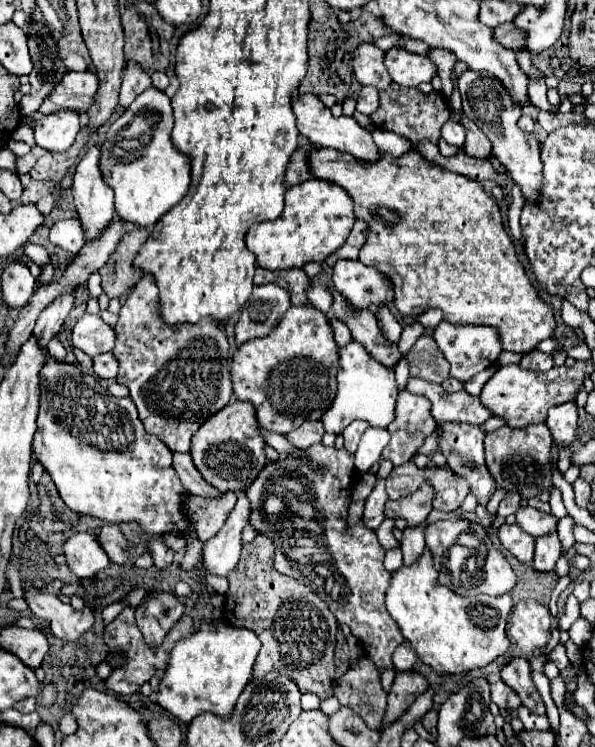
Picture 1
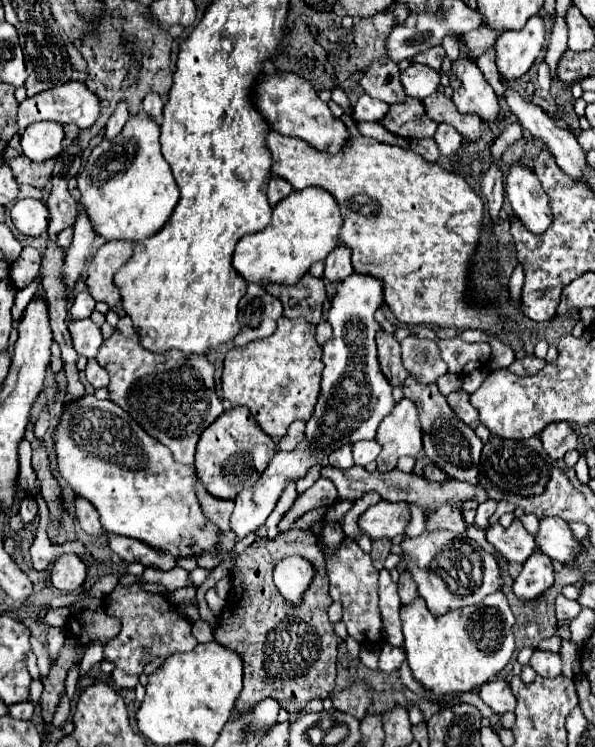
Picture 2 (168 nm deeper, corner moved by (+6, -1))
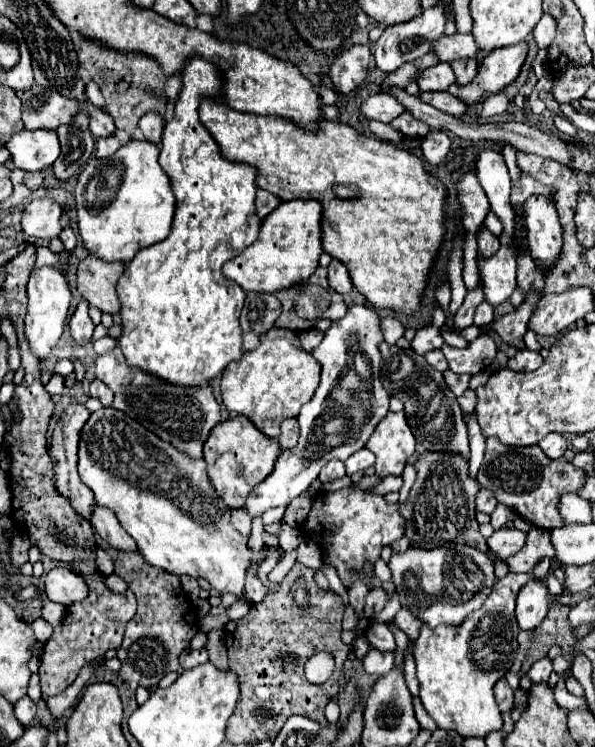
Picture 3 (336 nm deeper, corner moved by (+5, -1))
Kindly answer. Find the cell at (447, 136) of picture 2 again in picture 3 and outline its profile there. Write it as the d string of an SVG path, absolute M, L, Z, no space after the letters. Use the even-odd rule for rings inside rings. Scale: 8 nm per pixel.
M433 131L423 137L421 151L423 151L423 157L431 165L441 165L441 163L445 163L447 155L451 151L451 141L443 131Z

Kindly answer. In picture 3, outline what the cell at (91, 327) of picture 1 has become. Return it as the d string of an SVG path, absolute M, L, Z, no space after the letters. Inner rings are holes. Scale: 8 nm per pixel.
M81 301L81 303L77 305L77 309L75 309L75 313L73 313L71 319L69 319L71 337L73 337L77 343L85 345L85 343L91 341L93 329L95 329L95 325L93 325L93 321L91 321L91 317L89 317L89 303L87 303L87 301Z

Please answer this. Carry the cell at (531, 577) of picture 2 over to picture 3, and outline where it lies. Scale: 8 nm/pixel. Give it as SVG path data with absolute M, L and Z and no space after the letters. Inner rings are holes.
M531 579L517 595L515 617L519 627L523 631L537 629L537 625L541 625L541 621L547 615L547 605L549 605L549 591L545 581Z

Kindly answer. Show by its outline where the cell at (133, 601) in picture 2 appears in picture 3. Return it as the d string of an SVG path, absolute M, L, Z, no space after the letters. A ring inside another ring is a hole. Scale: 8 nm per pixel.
M119 553L115 559L115 573L127 581L129 589L137 595L137 605L139 605L137 615L129 621L129 625L125 629L123 643L117 649L117 657L121 661L119 675L129 685L129 689L133 689L133 691L137 687L155 687L163 679L163 675L179 669L181 651L189 647L189 641L199 631L199 625L197 625L199 619L195 613L195 607L193 607L191 599L185 595L177 575L169 575L161 569L153 569L151 565L147 565L143 561L143 557L139 553Z

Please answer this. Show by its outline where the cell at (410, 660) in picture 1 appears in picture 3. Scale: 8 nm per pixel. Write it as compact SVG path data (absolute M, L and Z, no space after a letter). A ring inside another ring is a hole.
M369 649L369 653L361 659L363 661L363 669L367 673L373 675L385 675L387 671L393 669L395 665L395 655L391 651L377 651L377 649Z

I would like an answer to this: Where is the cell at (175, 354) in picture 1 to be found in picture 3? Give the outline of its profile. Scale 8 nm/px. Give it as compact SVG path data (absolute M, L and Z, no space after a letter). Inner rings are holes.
M113 349L111 353L97 357L95 365L97 365L97 379L101 379L115 395L113 399L115 409L133 417L143 427L157 433L157 437L169 441L179 451L185 451L195 459L203 457L203 443L207 441L211 429L221 419L219 403L215 401L209 385L199 385L193 389L169 385L159 377L143 373L141 369L129 369L119 349Z

